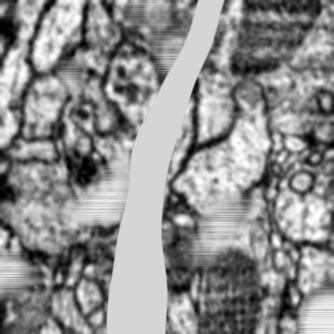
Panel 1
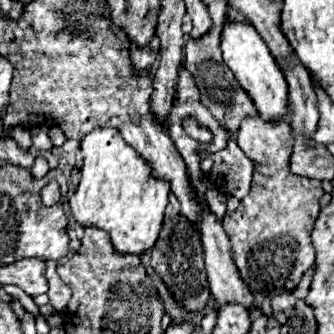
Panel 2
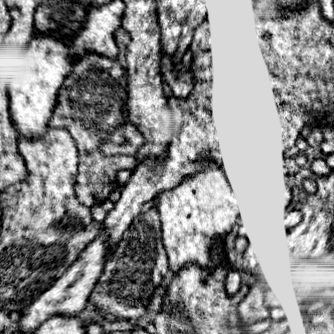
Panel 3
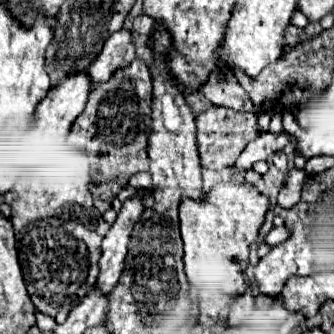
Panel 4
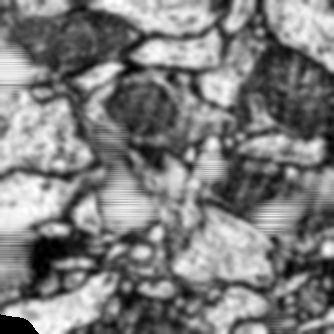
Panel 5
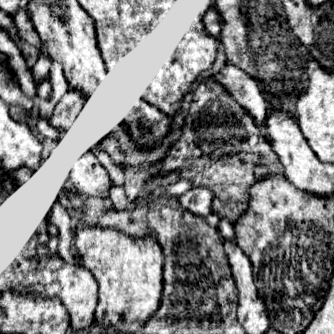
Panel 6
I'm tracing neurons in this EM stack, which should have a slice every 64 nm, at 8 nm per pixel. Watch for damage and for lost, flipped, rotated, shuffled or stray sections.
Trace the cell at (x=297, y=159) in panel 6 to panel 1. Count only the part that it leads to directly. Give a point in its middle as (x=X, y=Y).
(x=60, y=29)

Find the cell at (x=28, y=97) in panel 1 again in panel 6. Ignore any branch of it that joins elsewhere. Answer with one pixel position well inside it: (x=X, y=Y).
(x=290, y=243)

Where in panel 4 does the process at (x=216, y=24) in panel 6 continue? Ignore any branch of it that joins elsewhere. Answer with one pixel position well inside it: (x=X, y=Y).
(x=142, y=25)

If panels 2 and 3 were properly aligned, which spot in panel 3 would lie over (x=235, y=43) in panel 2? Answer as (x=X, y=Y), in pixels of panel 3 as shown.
(x=58, y=42)

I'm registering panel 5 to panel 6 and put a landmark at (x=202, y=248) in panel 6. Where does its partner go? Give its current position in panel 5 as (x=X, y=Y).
(x=247, y=173)

